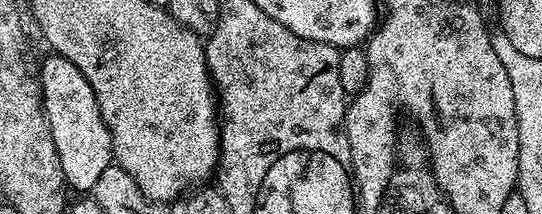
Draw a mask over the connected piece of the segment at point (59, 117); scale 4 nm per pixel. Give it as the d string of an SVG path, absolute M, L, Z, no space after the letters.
M55 53L49 56L40 71L38 67L38 87L42 92L44 115L54 137L54 149L58 149L58 161L62 161L65 183L73 192L88 193L98 177L102 177L103 171L113 166L112 138L106 129L106 121L102 121L94 89L90 89L90 81L82 77L78 65Z

